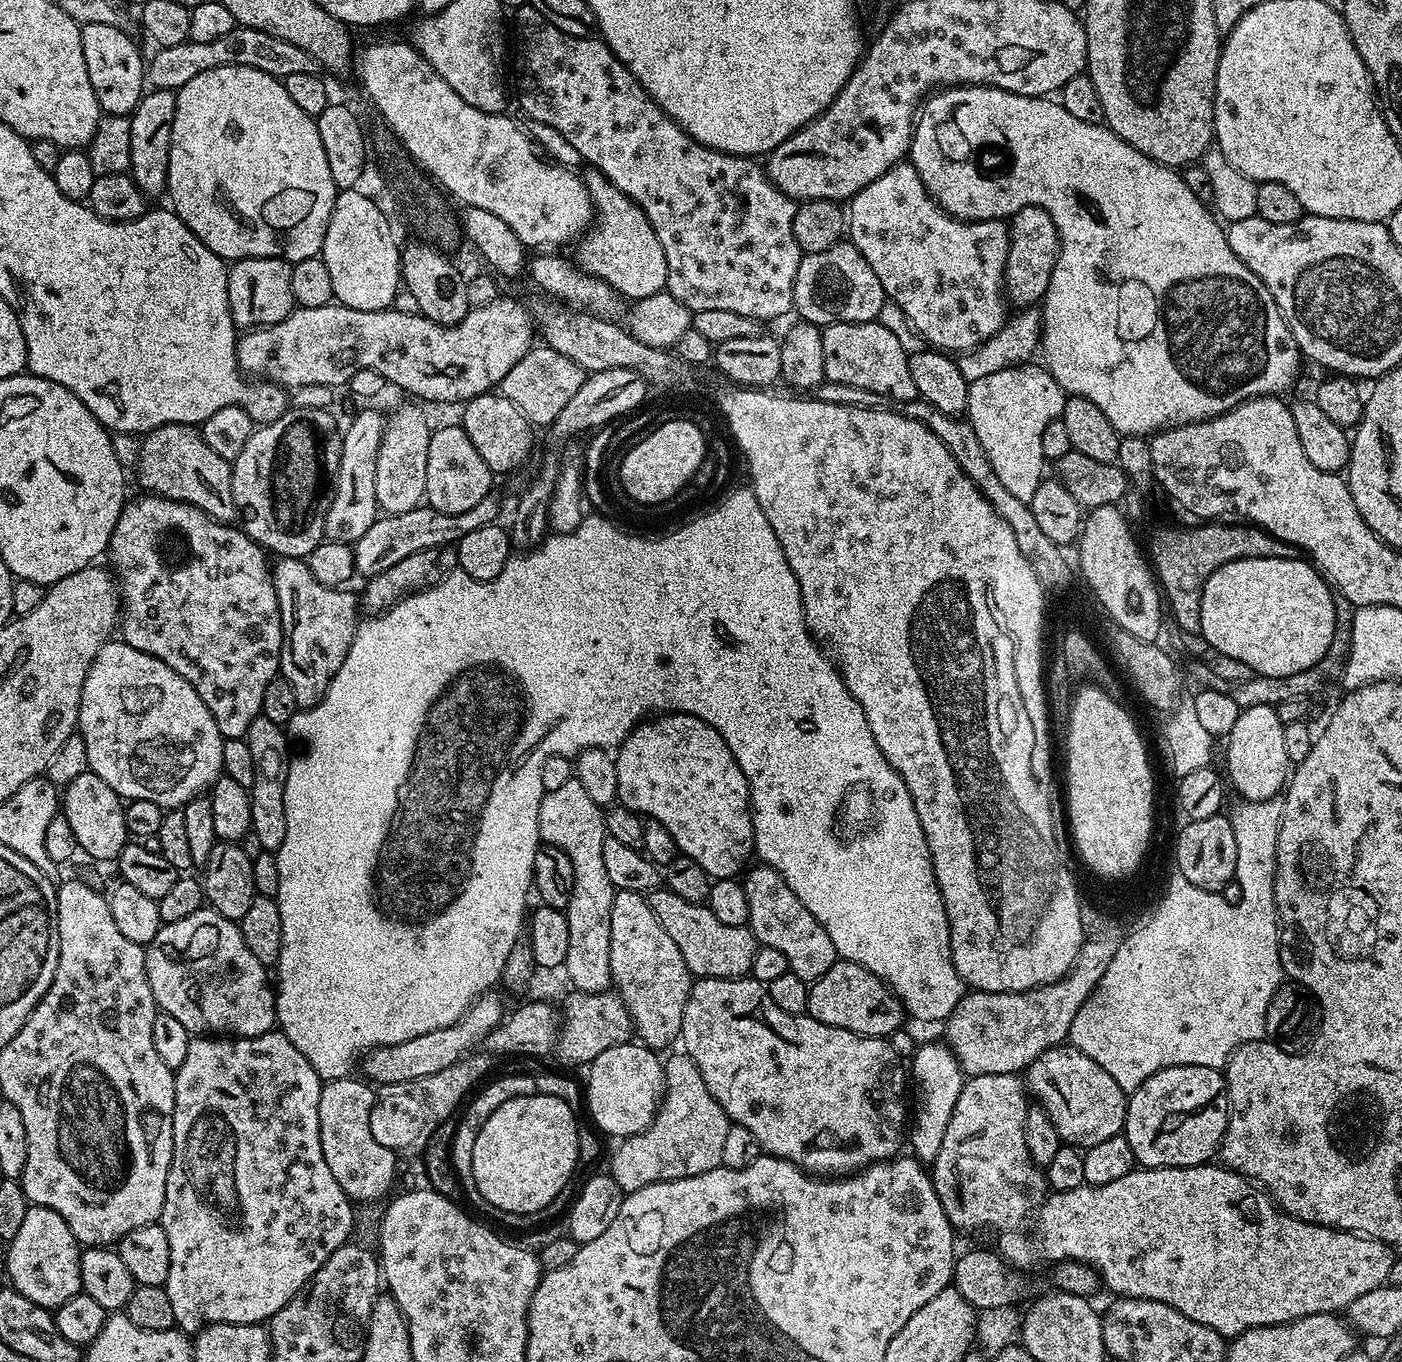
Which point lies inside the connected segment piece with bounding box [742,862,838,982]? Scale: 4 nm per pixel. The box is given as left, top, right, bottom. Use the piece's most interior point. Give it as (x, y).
(777, 917)

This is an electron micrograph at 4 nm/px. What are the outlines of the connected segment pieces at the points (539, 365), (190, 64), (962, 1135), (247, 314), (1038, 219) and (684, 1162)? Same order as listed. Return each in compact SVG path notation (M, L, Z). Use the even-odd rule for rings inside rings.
M534 346L525 356L518 358L518 362L514 362L514 366L510 366L510 374L506 374L506 378L502 378L502 382L498 386L498 392L499 395L505 396L510 402L514 402L514 406L518 406L518 410L527 418L529 424L549 426L565 408L566 402L578 393L578 388L582 386L585 377L584 369L557 350L547 346Z
M238 26L230 30L230 34L217 38L215 42L194 42L188 40L178 46L157 47L152 60L146 64L146 80L152 88L161 88L176 92L190 78L198 78L205 70L214 70L218 66L250 66L254 70L262 70L266 74L283 78L290 74L317 74L321 71L319 62L309 52L294 46L294 42L286 42L286 38L278 38L274 34L266 34L266 30L254 30Z
M1017 1073L967 1077L961 1086L953 1113L950 1114L950 1122L946 1126L937 1158L930 1164L934 1190L953 1229L976 1232L979 1228L989 1228L990 1231L997 1232L995 1251L1017 1270L1025 1270L1036 1260L1037 1249L1034 1244L1032 1249L1032 1244L1024 1233L1024 1223L1027 1222L1028 1215L1030 1220L1050 1192L1048 1181L1044 1178L1044 1168L1032 1161L1026 1146L1024 1127L1029 1107L1030 1096L1026 1091L1025 1081Z
M251 256L235 261L228 270L228 305L237 329L251 330L277 324L294 311L296 299L290 290L292 264L275 256Z
M1039 210L1013 211L1008 224L1008 247L1004 271L1004 295L1013 309L1019 310L1041 303L1050 286L1050 274L1054 274L1054 262L1060 249L1060 235L1054 226L1054 218Z
M676 1050L664 1065L664 1098L660 1101L652 1125L633 1136L623 1137L612 1156L610 1174L614 1182L618 1182L621 1192L637 1192L642 1186L650 1186L654 1182L666 1182L678 1178L694 1178L694 1174L706 1174L722 1165L722 1150L726 1139L726 1130L730 1126L728 1115L714 1102L714 1094L706 1090L706 1081L702 1078L702 1070L683 1050Z

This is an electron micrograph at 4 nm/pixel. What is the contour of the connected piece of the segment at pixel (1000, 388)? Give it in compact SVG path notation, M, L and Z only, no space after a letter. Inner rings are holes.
M1036 362L1015 364L1013 368L997 370L994 374L986 374L982 378L971 381L968 386L966 411L966 419L974 428L975 434L978 434L982 448L990 464L994 466L999 481L1010 490L1010 494L1014 494L1015 498L1029 505L1034 498L1034 490L1038 490L1041 481L1046 478L1046 472L1044 472L1046 461L1042 454L1042 433L1046 430L1046 426L1050 426L1050 422L1063 417L1066 399L1066 393L1058 386L1058 382L1054 382L1047 367L1037 364Z

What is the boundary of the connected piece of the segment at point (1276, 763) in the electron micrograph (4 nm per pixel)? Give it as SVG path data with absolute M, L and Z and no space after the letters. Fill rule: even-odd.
M1250 706L1238 714L1234 730L1226 737L1228 744L1227 779L1236 787L1241 801L1262 802L1275 800L1285 791L1290 779L1290 765L1286 758L1286 746L1282 739L1284 723L1278 718L1275 707Z

